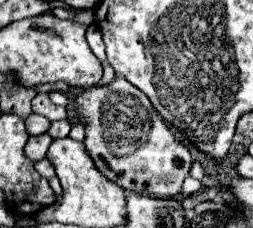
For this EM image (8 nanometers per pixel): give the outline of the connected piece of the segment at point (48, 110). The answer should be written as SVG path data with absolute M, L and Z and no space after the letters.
M39 92L33 98L32 112L45 116L50 122L67 118L66 108L52 103L47 93Z

